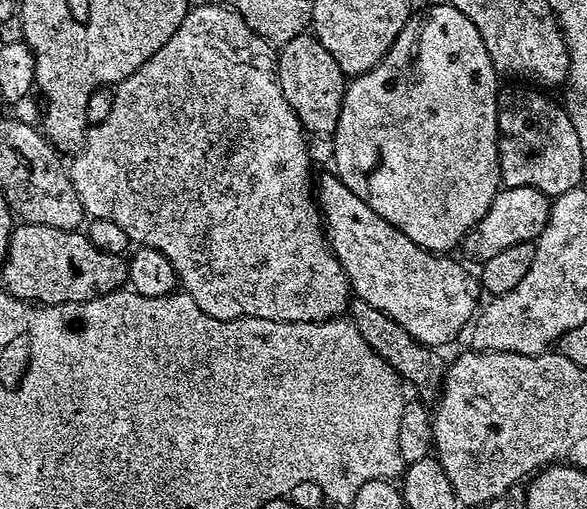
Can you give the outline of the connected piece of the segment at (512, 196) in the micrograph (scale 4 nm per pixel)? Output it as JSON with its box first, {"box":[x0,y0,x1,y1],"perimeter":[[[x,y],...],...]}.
{"box":[462,186,552,264],"perimeter":[[[504,186],[496,193],[486,216],[470,228],[462,243],[463,257],[473,258],[476,264],[483,264],[486,260],[498,256],[498,252],[506,252],[506,248],[514,248],[514,244],[535,242],[546,228],[550,220],[552,202],[548,195],[538,192],[538,188],[510,188]]]}

